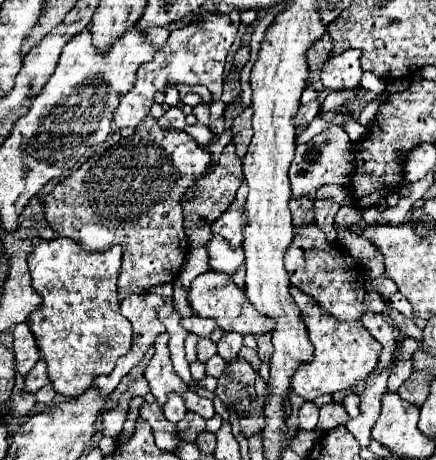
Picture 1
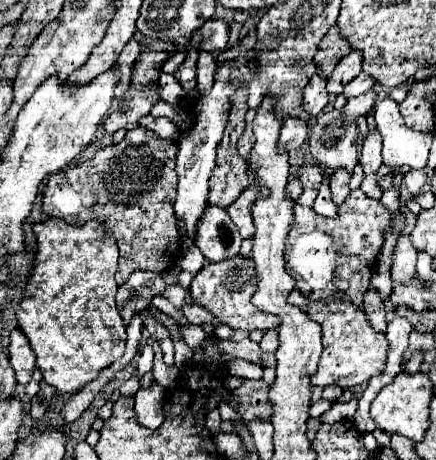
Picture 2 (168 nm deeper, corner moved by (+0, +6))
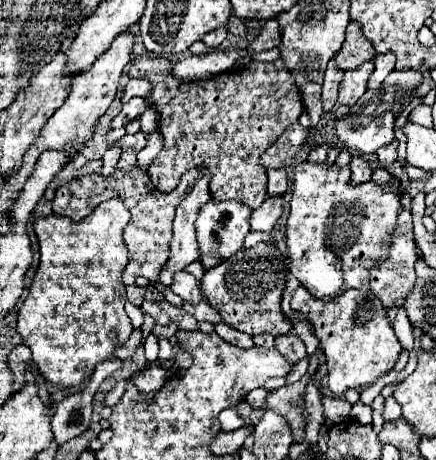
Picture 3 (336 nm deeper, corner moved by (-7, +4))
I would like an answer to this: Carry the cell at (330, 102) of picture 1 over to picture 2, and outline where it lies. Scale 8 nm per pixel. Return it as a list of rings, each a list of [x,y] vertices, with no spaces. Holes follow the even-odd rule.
[[[361,71],[353,81],[349,81],[349,83],[345,85],[343,97],[345,97],[345,99],[349,99],[349,97],[357,97],[357,95],[365,93],[367,89],[371,89],[375,83],[377,83],[377,81],[373,81],[373,77],[369,77],[367,73]]]

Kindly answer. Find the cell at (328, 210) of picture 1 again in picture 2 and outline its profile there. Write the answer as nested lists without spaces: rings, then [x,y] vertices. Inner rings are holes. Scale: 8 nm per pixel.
[[[337,169],[333,175],[331,175],[331,193],[333,193],[333,203],[339,207],[343,203],[343,199],[349,195],[349,179],[351,179],[353,171],[347,171],[347,169]]]

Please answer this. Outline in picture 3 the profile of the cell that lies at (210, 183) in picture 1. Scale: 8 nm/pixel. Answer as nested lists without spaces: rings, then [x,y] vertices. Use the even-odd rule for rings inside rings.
[[[136,57],[128,65],[130,77],[142,77],[148,79],[154,87],[152,93],[146,97],[150,105],[160,115],[160,133],[164,137],[164,147],[154,159],[154,163],[148,167],[148,175],[156,189],[170,191],[176,187],[176,181],[182,173],[186,173],[186,167],[196,165],[208,165],[211,171],[209,184],[211,198],[214,201],[240,201],[250,209],[260,207],[260,203],[266,199],[266,169],[260,165],[260,155],[282,135],[282,131],[294,123],[298,123],[302,115],[302,101],[296,91],[294,79],[290,71],[286,69],[282,59],[276,59],[272,63],[260,63],[256,61],[244,67],[244,71],[238,73],[222,73],[206,81],[178,81],[172,75],[174,63],[170,63],[164,57]]]

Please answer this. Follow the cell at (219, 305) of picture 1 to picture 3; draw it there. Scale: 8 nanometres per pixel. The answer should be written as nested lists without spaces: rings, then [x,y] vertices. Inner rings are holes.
[[[258,243],[252,249],[246,249],[246,259],[224,259],[200,281],[202,295],[210,305],[222,315],[222,321],[234,329],[258,335],[272,333],[282,335],[290,331],[288,321],[282,317],[280,299],[286,287],[286,255],[280,253],[272,243]]]

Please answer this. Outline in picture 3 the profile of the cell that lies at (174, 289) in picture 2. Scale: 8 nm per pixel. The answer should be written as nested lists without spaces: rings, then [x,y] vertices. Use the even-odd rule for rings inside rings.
[[[178,271],[174,275],[174,283],[170,285],[170,289],[182,297],[182,301],[188,301],[192,305],[200,303],[202,301],[202,293],[200,293],[200,285],[198,281],[194,279],[194,275],[190,275],[188,271]]]

